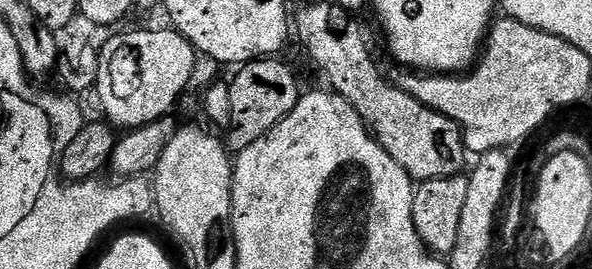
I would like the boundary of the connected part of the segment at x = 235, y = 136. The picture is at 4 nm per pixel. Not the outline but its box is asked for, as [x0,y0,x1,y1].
[226,57,302,151]

